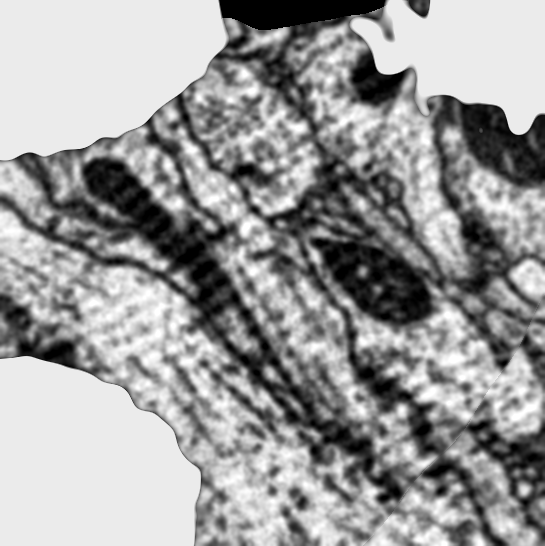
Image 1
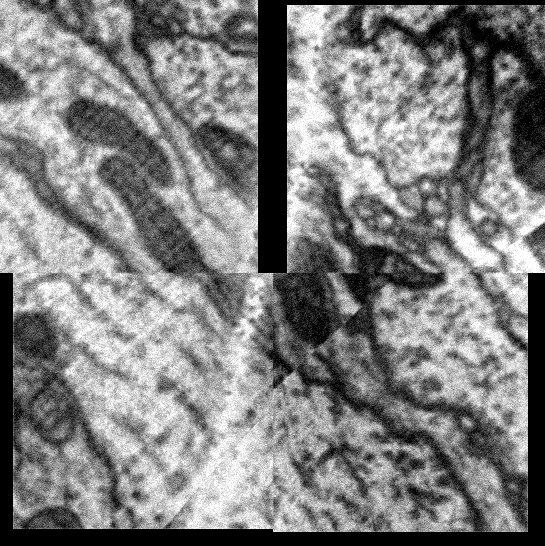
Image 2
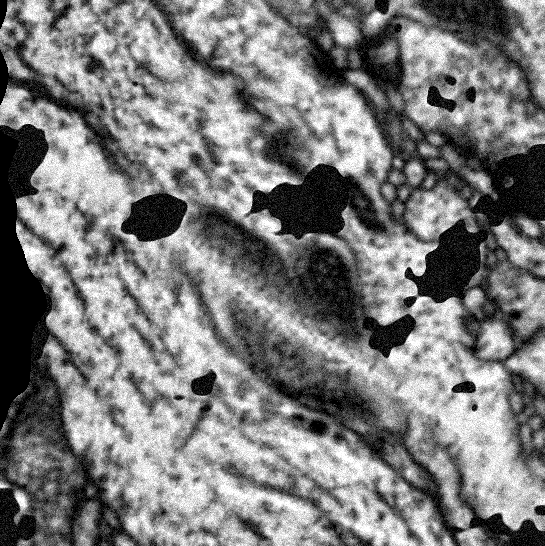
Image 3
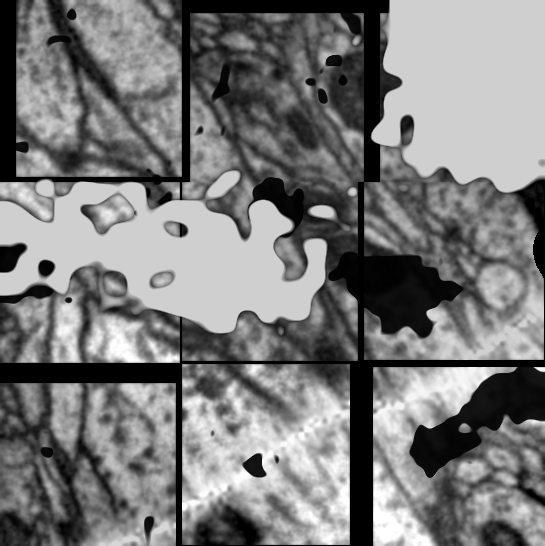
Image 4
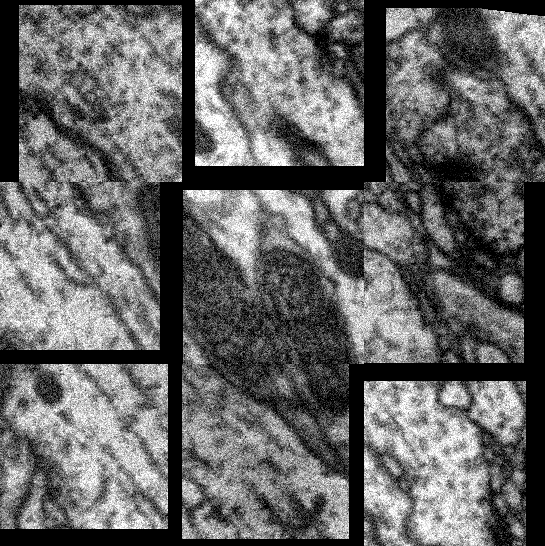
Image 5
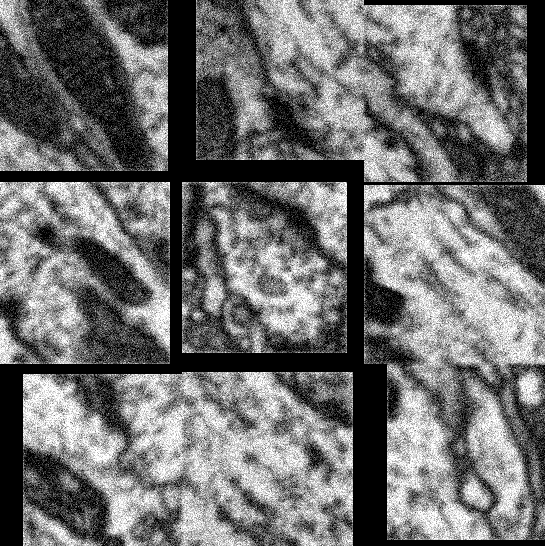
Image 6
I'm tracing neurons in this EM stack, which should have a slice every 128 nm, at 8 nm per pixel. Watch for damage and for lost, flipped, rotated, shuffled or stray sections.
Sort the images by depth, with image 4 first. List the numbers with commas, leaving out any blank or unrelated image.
4, 1, 2, 6, 5, 3

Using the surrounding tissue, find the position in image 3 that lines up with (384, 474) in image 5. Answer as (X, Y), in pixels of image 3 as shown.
(444, 448)

